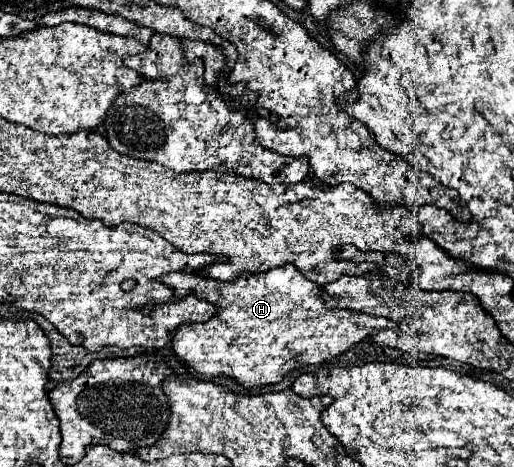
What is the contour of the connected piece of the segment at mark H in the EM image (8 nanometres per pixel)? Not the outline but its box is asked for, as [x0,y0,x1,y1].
[160,265,384,389]

